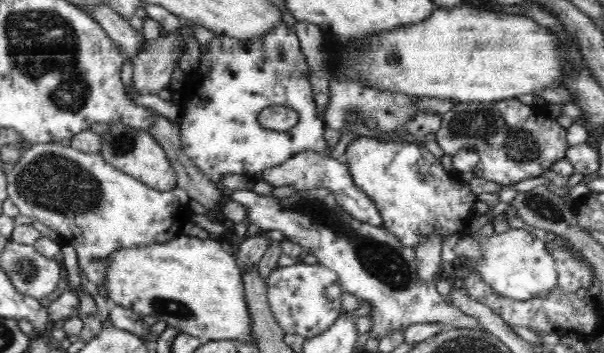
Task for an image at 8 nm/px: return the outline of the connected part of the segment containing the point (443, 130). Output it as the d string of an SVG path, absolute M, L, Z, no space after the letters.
M502 99L490 103L460 103L450 112L441 116L441 126L435 133L435 140L445 154L454 155L458 150L473 150L479 156L479 162L473 171L478 178L490 180L500 185L510 185L526 178L550 170L552 164L566 156L569 147L566 142L566 127L556 123L552 115L542 115L538 108L518 99Z

